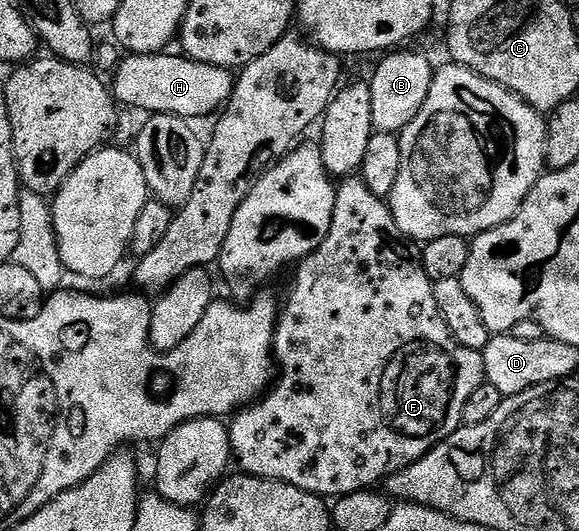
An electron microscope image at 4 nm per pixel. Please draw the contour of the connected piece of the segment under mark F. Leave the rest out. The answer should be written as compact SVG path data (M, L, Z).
M347 177L338 184L333 205L333 225L329 225L325 241L321 241L317 250L298 264L297 270L299 272L295 275L291 296L284 307L282 304L275 324L273 359L277 364L277 378L265 397L244 406L230 420L231 454L237 467L239 463L240 472L297 485L297 489L305 489L314 495L338 497L365 491L382 484L401 469L413 465L432 447L459 430L463 421L465 400L473 394L473 389L477 389L477 385L485 381L483 352L465 349L465 345L461 345L455 340L453 333L449 333L449 325L445 325L445 317L441 317L441 309L437 309L437 301L433 297L435 285L423 268L420 244L412 241L405 233L401 233L401 229L397 229L397 221L390 206L373 193L369 193L362 178Z

